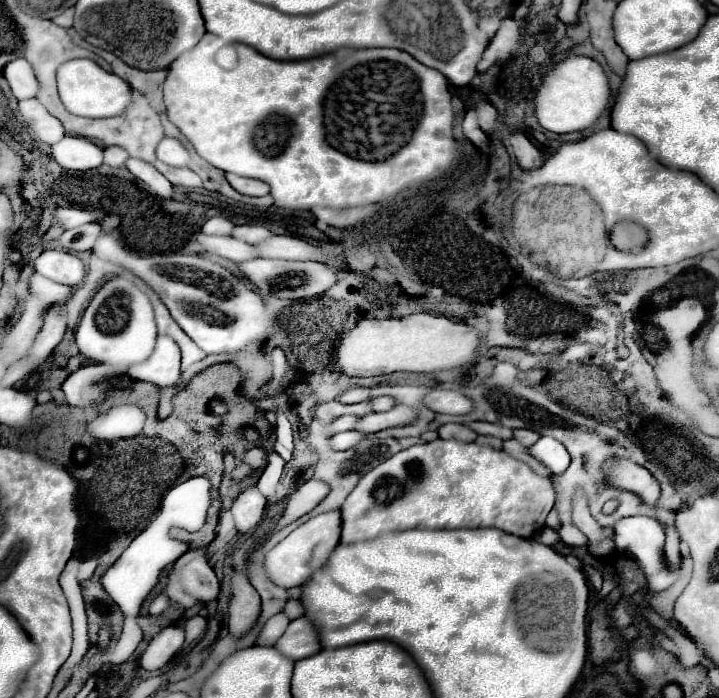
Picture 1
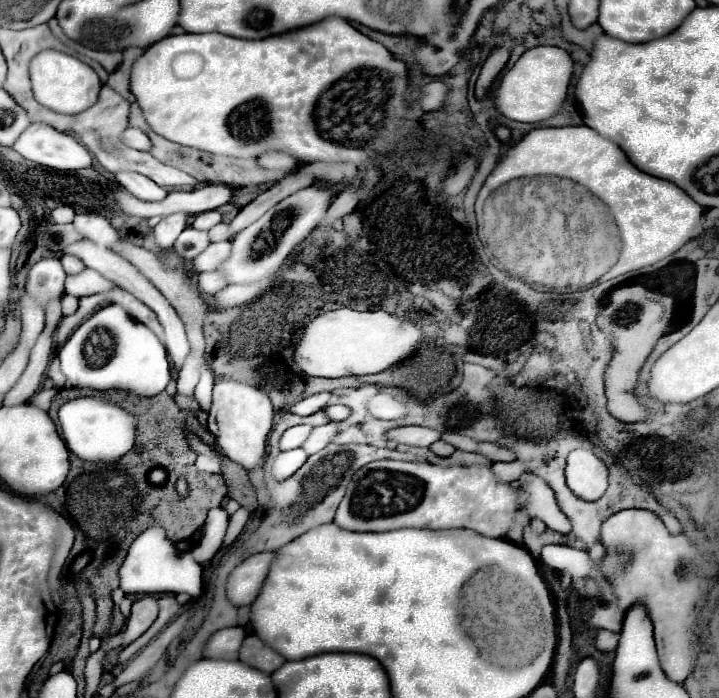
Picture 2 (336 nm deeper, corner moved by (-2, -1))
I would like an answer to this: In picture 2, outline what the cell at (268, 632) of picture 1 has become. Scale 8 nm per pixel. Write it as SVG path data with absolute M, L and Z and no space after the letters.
M223 628L207 640L203 646L203 658L215 658L215 660L237 660L239 648L245 640L243 628Z

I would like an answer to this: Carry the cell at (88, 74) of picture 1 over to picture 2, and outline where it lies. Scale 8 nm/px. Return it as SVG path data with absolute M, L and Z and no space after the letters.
M43 50L39 52L31 64L29 64L29 76L33 84L35 100L59 114L79 114L87 106L95 104L97 94L101 90L101 82L97 72L81 62L79 58L73 58L59 50Z

